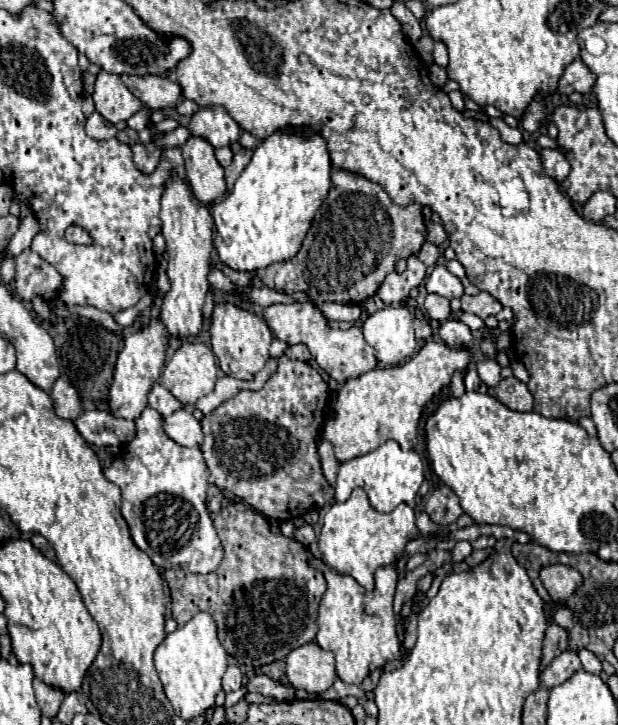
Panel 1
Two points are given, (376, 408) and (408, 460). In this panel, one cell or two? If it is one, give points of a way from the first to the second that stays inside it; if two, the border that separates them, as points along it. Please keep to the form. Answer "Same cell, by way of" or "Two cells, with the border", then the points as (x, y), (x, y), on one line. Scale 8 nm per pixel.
Two cells, with the border (339, 463), (345, 463), (350, 461), (350, 459), (361, 457), (389, 440), (396, 441), (402, 451), (415, 449)

